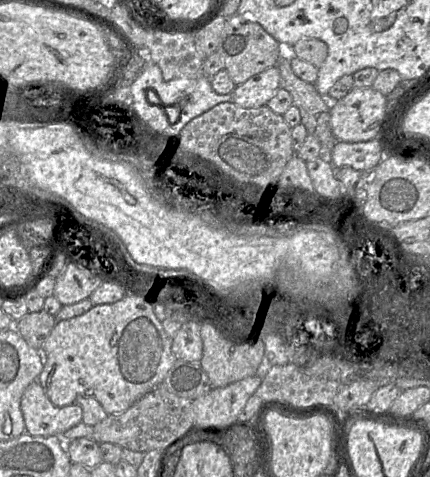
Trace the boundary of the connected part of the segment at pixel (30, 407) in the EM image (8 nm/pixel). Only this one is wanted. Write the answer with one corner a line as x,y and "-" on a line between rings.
38,380
32,381
24,390
20,408
25,431
32,436
62,438
64,432
82,421
82,409
79,405
53,405

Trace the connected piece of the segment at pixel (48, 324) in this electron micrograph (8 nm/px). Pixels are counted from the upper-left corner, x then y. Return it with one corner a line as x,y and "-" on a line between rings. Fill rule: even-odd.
39,311
28,312
21,319
15,321
14,328
31,348
40,351
54,325
54,316

